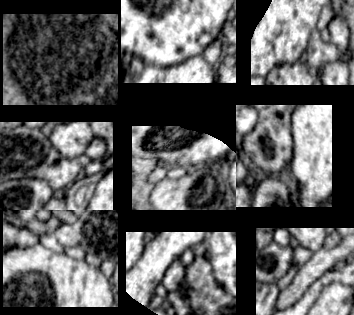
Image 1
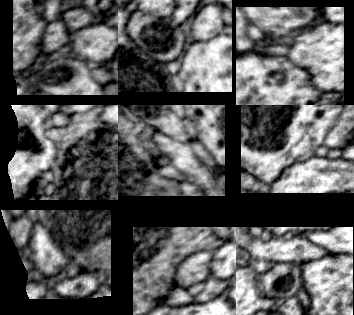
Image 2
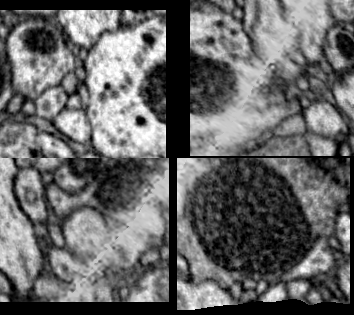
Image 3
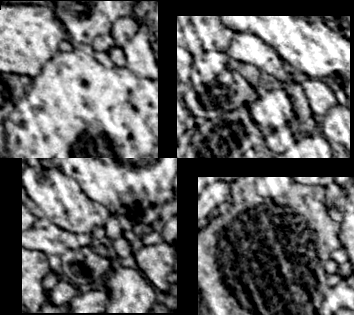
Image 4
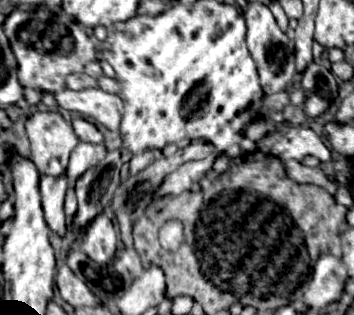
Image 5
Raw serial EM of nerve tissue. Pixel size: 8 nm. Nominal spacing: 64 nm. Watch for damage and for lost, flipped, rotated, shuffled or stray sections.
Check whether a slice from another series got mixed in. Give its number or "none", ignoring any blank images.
none

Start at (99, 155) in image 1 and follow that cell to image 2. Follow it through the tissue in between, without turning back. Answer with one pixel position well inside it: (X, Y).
(77, 18)

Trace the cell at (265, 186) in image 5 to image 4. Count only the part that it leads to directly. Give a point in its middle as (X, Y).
(264, 265)

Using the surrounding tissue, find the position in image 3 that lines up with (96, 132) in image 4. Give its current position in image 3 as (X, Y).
(154, 95)

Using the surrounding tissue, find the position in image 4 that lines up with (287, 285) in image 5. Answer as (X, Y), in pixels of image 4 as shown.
(298, 304)

